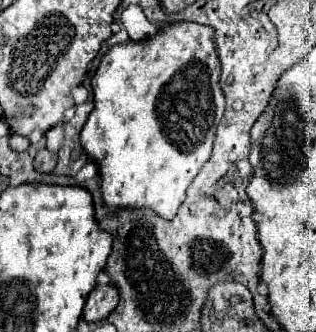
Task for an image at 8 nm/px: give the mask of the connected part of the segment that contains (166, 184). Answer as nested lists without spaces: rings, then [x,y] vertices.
[[[174,23],[144,41],[114,45],[92,79],[94,109],[82,129],[84,151],[100,173],[102,199],[108,211],[146,207],[162,219],[172,219],[186,199],[186,189],[212,153],[216,127],[224,115],[226,99],[218,85],[220,61],[208,25]]]

